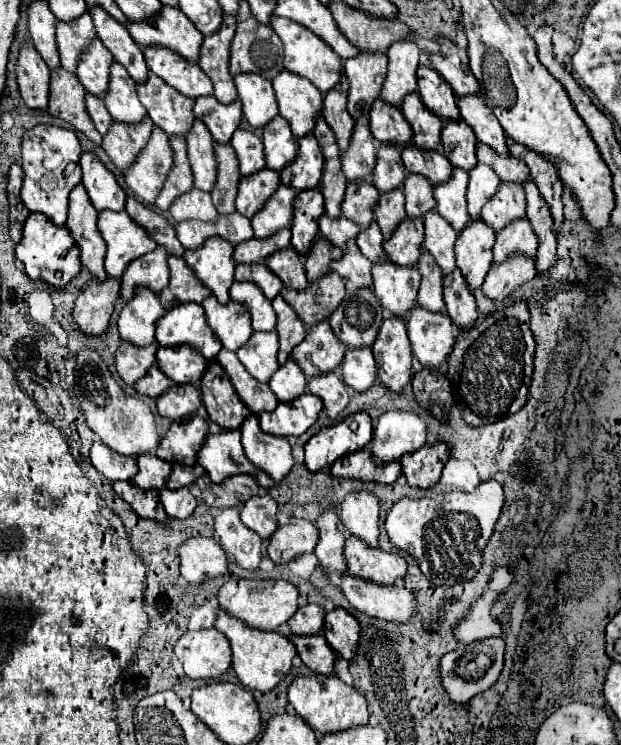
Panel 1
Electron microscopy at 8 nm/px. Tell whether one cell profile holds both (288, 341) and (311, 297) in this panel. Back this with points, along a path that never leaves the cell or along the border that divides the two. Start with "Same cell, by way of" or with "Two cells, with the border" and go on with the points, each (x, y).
Two cells, with the border (280, 295), (294, 309), (294, 312), (296, 312), (296, 314), (300, 317), (300, 320), (302, 320), (302, 322), (305, 324), (305, 327), (308, 328)

